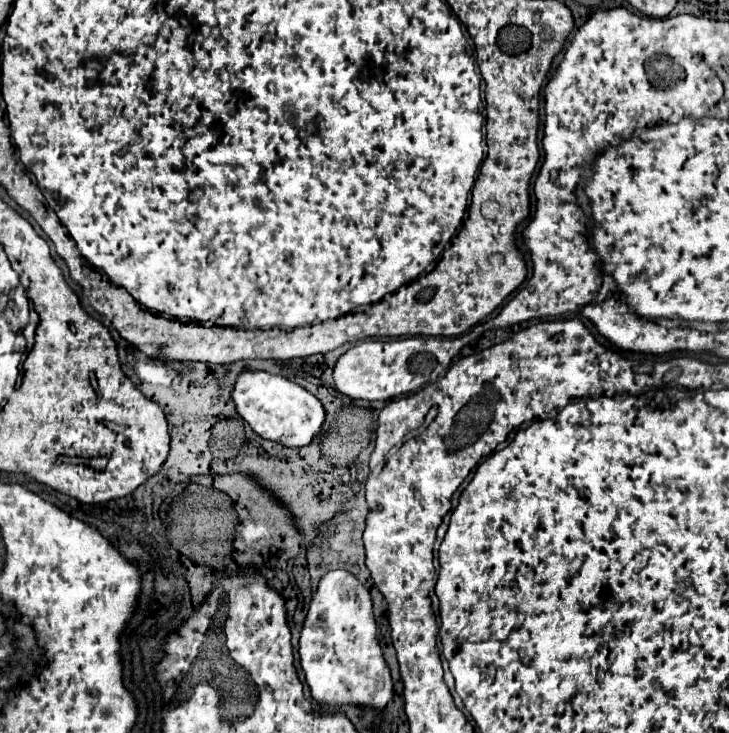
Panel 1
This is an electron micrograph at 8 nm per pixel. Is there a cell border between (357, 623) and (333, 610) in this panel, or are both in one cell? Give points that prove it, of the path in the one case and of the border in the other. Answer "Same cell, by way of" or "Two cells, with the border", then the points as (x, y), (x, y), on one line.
Same cell, by way of (346, 617)

